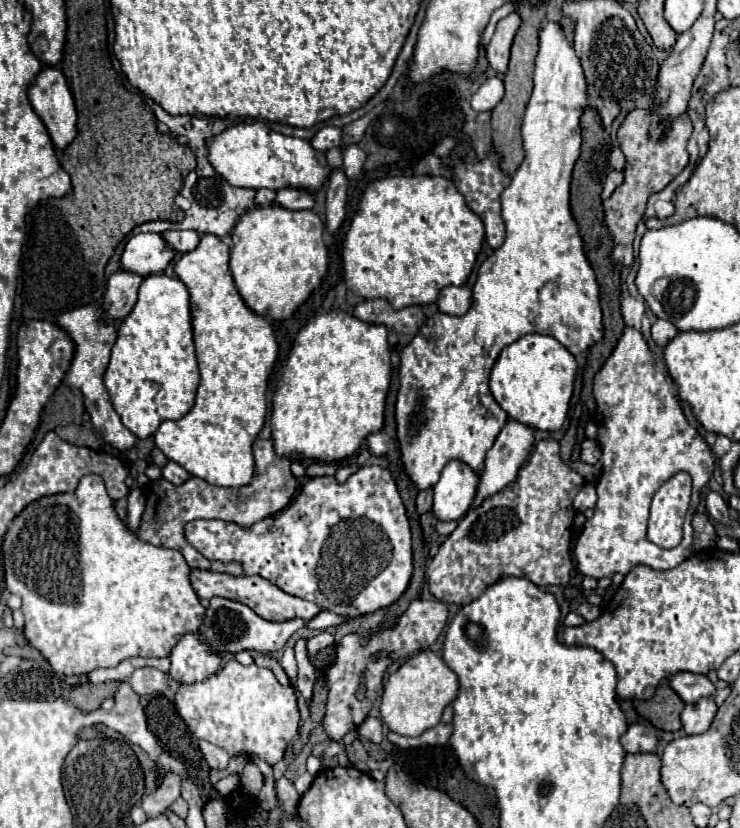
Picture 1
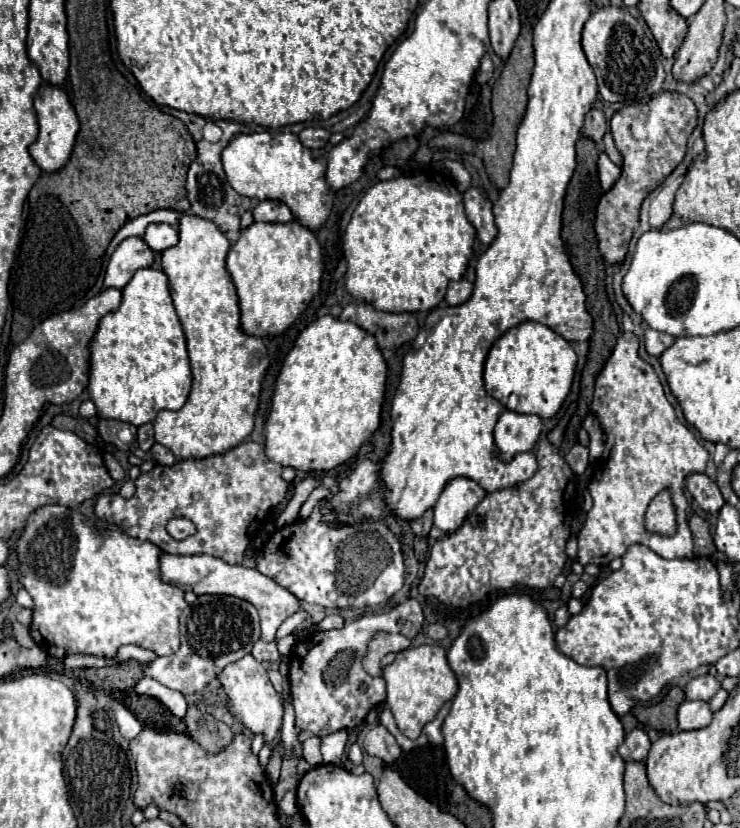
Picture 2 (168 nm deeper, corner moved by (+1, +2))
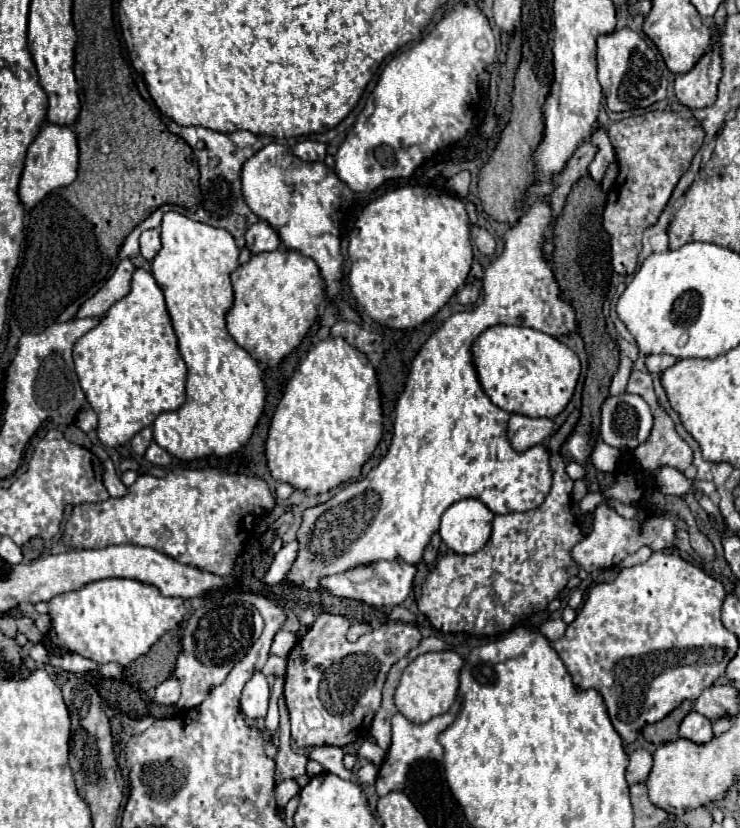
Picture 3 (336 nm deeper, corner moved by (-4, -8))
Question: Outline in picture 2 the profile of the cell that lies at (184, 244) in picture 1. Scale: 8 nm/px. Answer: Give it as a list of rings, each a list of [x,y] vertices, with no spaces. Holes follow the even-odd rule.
[[[150,224],[146,228],[144,234],[146,244],[156,250],[156,252],[164,252],[168,248],[172,248],[174,244],[178,244],[178,228],[176,226],[168,226],[168,224]]]

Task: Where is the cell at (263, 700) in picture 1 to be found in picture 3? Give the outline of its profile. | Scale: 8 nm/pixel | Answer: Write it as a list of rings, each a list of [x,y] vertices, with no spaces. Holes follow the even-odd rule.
[[[255,672],[247,680],[247,684],[243,688],[241,712],[247,718],[265,718],[267,706],[269,706],[269,684],[267,684],[267,678],[261,672]]]

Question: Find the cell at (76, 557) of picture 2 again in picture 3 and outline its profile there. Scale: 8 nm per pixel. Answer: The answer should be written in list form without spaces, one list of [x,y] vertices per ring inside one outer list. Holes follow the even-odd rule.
[[[107,578],[51,598],[49,616],[49,640],[55,646],[63,646],[97,664],[117,662],[127,668],[133,660],[147,654],[165,632],[183,622],[185,606],[183,598],[165,598],[157,588],[137,580]]]

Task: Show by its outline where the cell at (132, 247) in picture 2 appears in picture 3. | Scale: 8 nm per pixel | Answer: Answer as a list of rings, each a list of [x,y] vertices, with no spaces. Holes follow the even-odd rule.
[[[123,260],[117,266],[115,274],[87,302],[81,304],[81,308],[77,310],[75,318],[103,316],[119,298],[123,298],[123,294],[127,294],[133,272],[135,272],[135,266],[131,264],[131,260]]]

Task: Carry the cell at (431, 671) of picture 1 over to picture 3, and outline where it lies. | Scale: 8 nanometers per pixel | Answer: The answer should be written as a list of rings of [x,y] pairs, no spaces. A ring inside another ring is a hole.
[[[453,650],[427,652],[423,656],[417,656],[401,674],[401,680],[395,692],[397,710],[411,722],[427,722],[433,716],[445,714],[457,698],[461,666],[463,666],[463,660]]]

